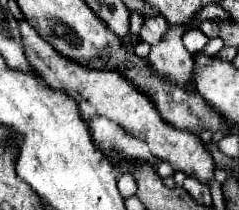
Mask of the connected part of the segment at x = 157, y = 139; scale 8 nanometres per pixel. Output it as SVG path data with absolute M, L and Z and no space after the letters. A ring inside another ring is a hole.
M18 19L18 29L22 33L22 43L30 65L46 79L48 85L66 89L78 101L86 121L92 121L94 117L108 117L110 121L120 123L132 137L148 143L150 153L158 157L158 161L168 161L174 171L184 171L188 177L200 181L202 185L210 185L216 169L212 153L188 129L176 129L174 125L166 123L148 93L128 81L118 69L92 69L64 57L62 53L56 53L48 41L34 33L34 27L26 19Z

